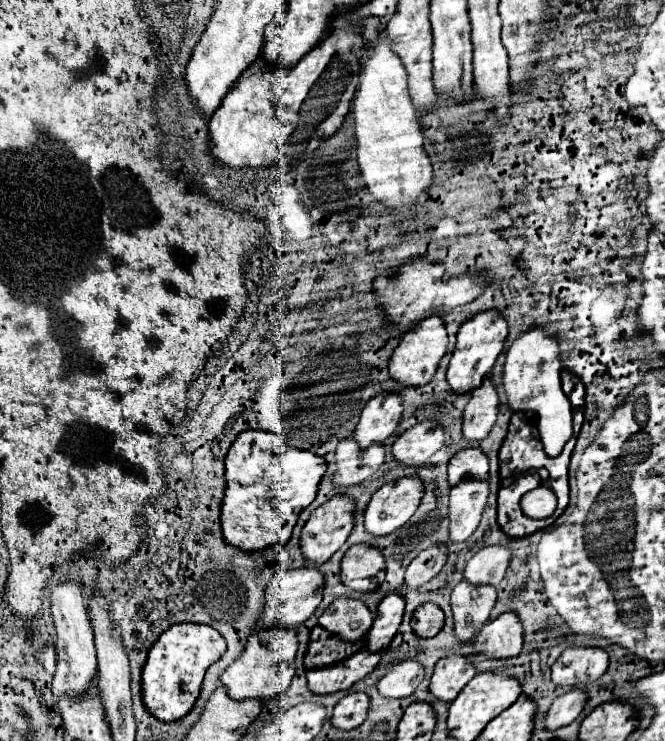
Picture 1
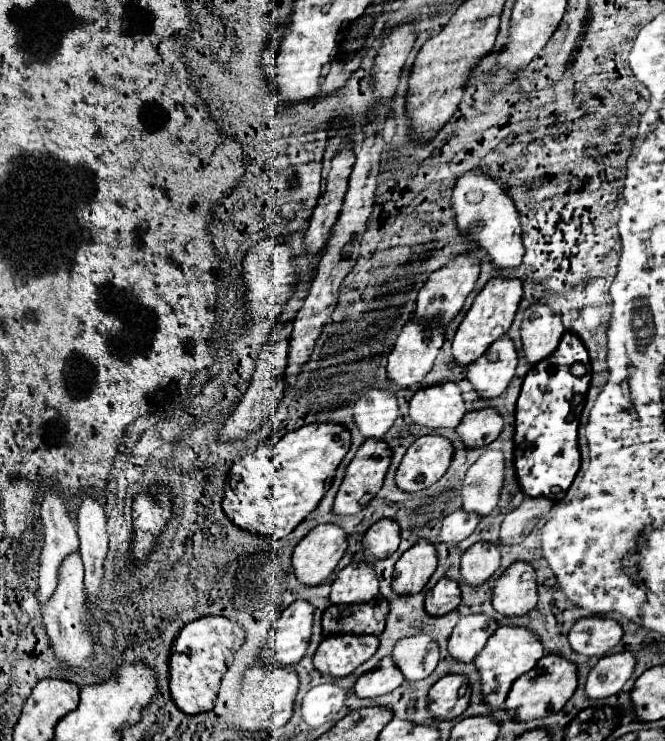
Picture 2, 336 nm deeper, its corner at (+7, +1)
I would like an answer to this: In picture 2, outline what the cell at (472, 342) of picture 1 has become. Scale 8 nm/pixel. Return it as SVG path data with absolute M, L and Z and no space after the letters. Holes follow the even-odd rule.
M491 279L479 291L479 295L475 297L471 309L467 311L465 319L461 321L461 325L453 337L453 343L451 343L453 359L461 367L467 367L471 361L479 359L493 341L497 341L501 335L507 333L507 329L515 317L515 311L519 307L521 295L523 295L523 289L521 289L519 279Z

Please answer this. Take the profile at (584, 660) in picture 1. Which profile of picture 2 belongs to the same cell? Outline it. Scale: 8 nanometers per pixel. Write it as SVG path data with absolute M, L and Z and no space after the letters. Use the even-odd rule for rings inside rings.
M587 617L573 625L569 631L569 643L575 653L593 657L593 655L605 655L609 649L613 649L621 641L623 629L613 619L597 619Z

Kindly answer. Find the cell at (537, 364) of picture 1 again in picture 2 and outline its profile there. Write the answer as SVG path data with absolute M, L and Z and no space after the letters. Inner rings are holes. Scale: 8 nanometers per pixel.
M533 303L525 311L525 317L521 323L523 357L527 359L527 363L537 365L545 357L549 357L557 349L563 333L565 329L561 321L553 315L553 311L539 303Z

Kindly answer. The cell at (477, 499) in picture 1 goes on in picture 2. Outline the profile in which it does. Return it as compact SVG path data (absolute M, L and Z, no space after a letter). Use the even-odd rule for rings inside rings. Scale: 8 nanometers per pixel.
M485 451L465 473L463 479L463 511L477 513L479 517L489 515L499 501L503 485L505 457L501 451Z

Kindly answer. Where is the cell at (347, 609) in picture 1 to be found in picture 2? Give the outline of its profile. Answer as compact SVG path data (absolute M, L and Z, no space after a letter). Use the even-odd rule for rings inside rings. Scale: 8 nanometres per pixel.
M365 561L357 565L347 565L339 571L337 579L331 583L331 603L335 605L353 605L365 603L377 597L379 581L373 567Z

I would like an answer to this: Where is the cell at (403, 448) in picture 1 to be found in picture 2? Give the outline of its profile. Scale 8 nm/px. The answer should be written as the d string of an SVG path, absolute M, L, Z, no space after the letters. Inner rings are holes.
M451 381L421 387L409 401L409 417L419 427L455 429L465 413L461 391Z

